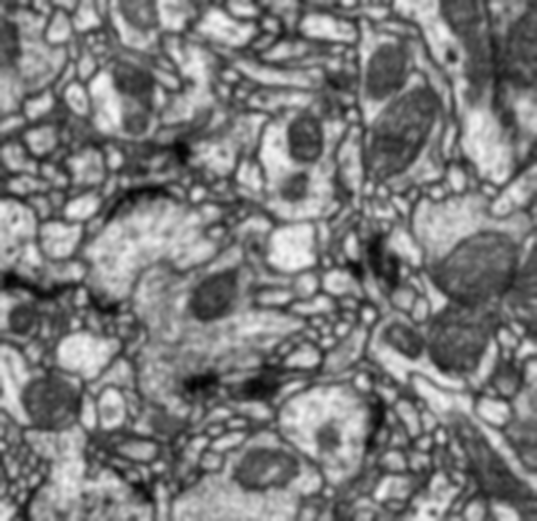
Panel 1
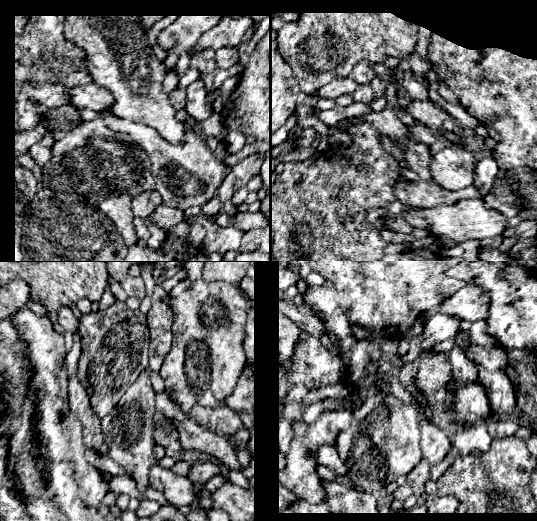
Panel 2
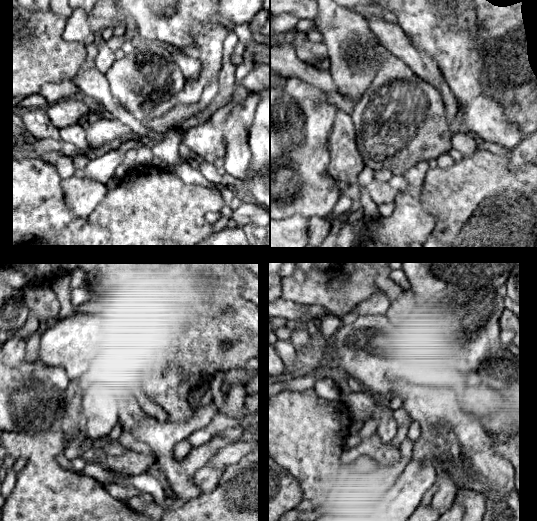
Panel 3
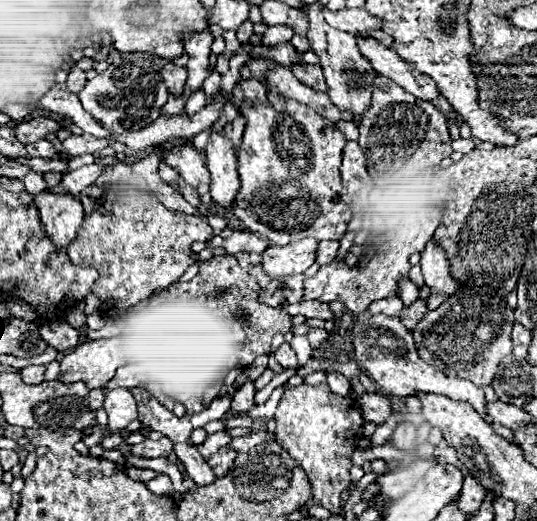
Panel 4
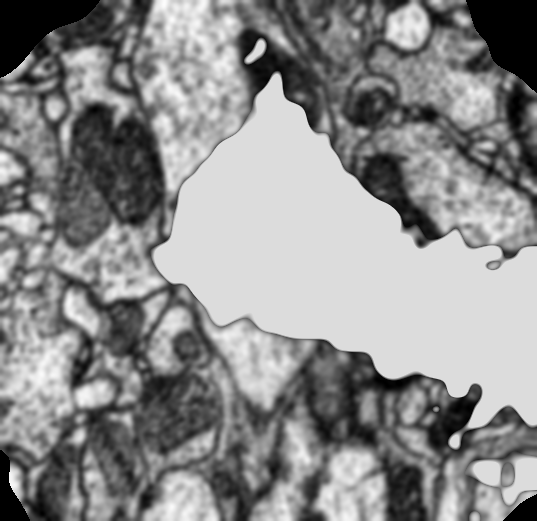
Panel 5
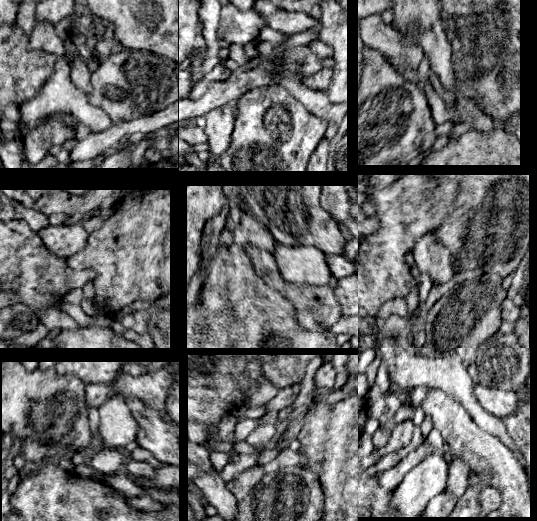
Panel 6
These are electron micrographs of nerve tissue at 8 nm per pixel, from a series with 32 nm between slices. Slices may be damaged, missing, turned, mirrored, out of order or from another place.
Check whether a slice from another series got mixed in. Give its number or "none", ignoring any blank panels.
5

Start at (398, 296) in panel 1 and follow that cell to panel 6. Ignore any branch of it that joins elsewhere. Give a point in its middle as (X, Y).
(394, 307)

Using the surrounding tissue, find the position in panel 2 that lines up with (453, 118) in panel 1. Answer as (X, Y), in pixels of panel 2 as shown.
(69, 366)

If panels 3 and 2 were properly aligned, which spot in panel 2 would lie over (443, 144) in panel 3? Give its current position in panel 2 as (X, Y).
(85, 324)

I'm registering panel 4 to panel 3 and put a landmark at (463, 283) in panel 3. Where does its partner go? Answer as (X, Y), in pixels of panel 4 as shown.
(474, 286)

